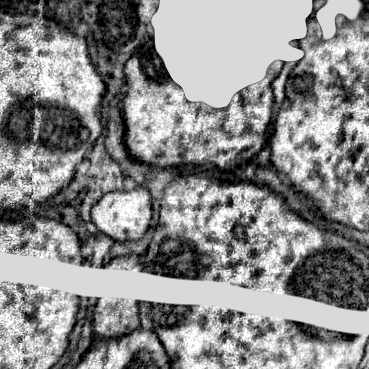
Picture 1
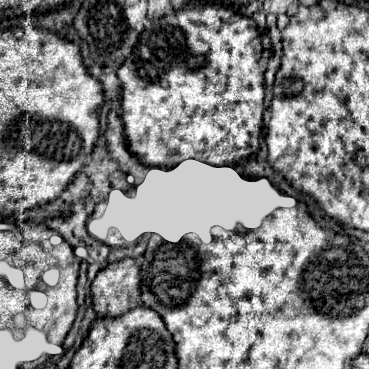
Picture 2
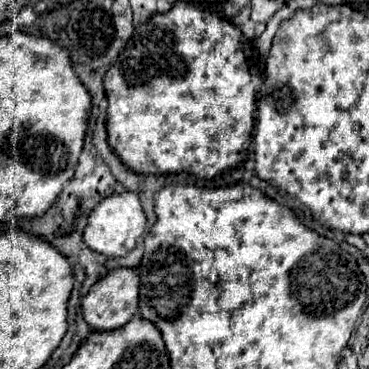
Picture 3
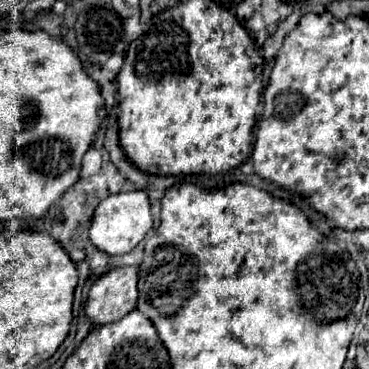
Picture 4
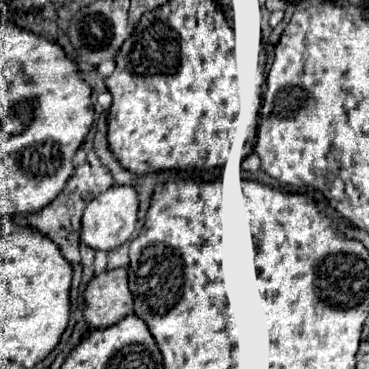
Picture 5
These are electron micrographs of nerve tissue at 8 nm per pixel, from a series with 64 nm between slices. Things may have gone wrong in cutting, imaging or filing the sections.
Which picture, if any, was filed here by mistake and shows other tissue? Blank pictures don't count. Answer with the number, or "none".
none

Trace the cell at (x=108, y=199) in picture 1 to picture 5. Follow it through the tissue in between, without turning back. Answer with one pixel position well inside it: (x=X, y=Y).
(x=110, y=219)

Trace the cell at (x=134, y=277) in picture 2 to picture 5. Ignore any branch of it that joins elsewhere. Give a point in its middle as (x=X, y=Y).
(x=108, y=300)

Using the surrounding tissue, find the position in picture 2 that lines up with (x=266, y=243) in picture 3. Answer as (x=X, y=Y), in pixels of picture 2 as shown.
(x=284, y=236)

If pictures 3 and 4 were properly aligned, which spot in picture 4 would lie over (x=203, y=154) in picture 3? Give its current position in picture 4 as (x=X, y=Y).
(x=202, y=157)

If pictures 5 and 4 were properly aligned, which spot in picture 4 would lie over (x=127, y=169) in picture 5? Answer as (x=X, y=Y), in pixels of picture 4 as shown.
(x=142, y=170)

